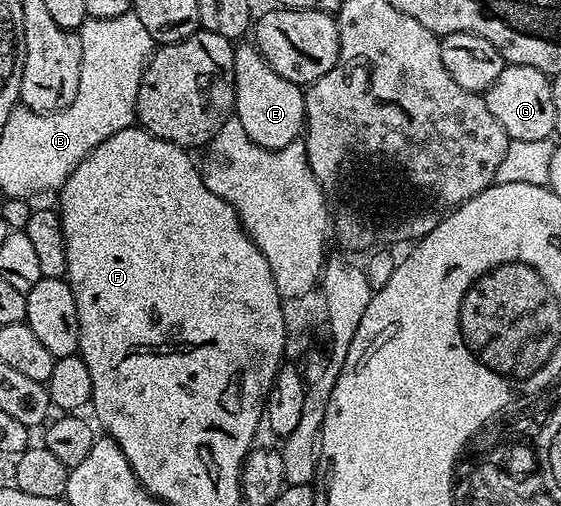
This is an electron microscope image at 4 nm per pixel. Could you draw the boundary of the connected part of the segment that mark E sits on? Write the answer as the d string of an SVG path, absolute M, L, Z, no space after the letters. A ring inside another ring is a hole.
M250 41L239 42L234 48L234 115L255 147L269 151L299 142L306 125L305 90L288 77L280 77Z

